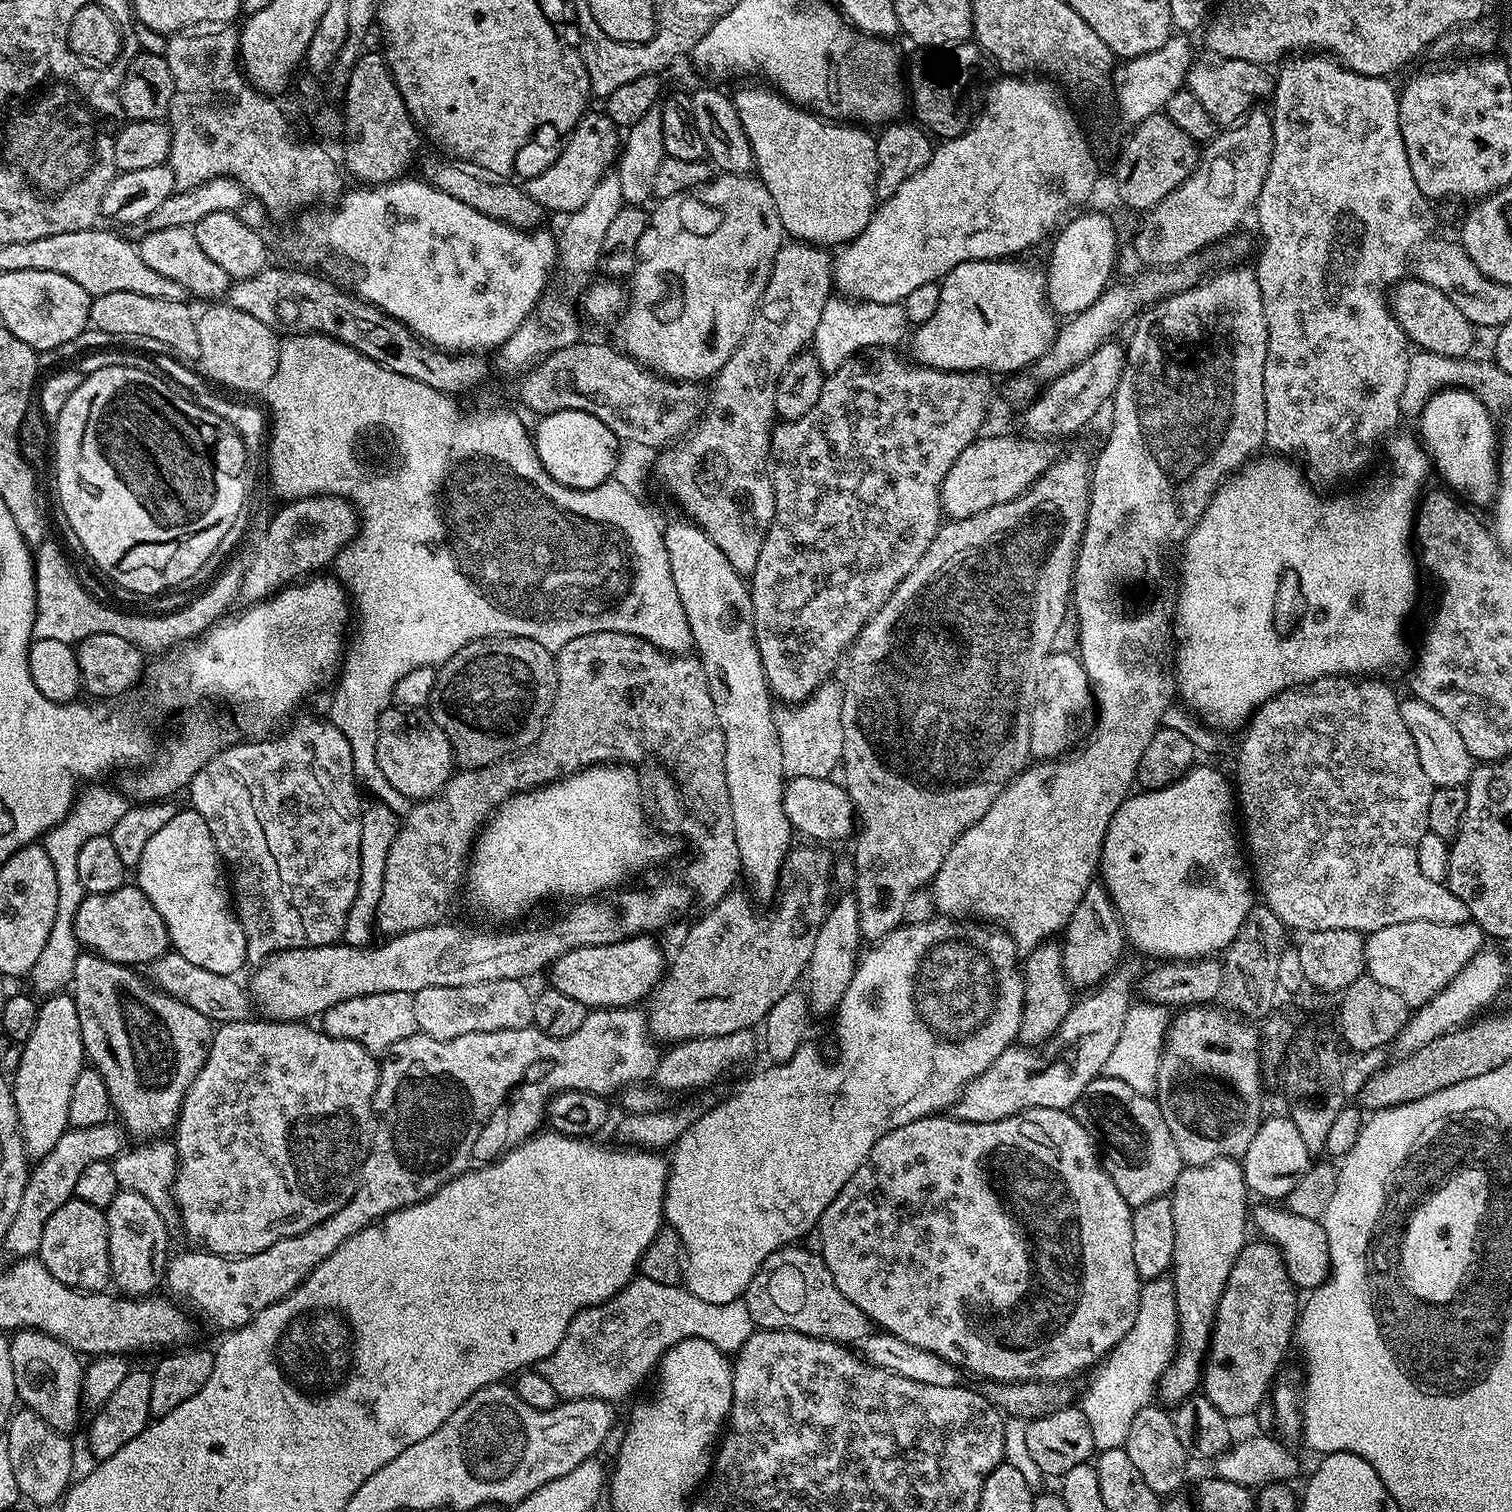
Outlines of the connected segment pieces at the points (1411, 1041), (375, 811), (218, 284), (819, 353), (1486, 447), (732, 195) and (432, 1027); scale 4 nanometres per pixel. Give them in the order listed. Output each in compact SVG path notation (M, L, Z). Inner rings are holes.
M1482 950L1464 967L1465 973L1473 972L1480 980L1464 980L1465 978L1451 980L1441 992L1430 998L1430 1002L1426 1002L1409 1015L1408 1025L1396 1035L1394 1041L1394 1048L1399 1051L1397 1053L1416 1052L1428 1042L1434 1042L1434 1038L1469 1023L1479 1013L1476 1012L1479 1008L1486 1007L1496 995L1497 999L1505 991L1504 960L1498 953L1488 951Z
M372 800L360 809L360 881L348 921L344 923L343 943L352 944L356 948L373 943L376 911L378 902L382 899L382 877L386 875L386 854L390 854L390 846L394 843L400 821L401 817L396 816L394 810L390 810L390 806L386 806L381 800Z
M191 227L148 232L145 236L139 237L138 247L142 254L142 262L146 262L146 266L151 266L163 277L180 283L185 293L192 295L193 292L194 295L208 300L204 302L227 297L230 277L226 274L226 270L222 270L222 266L218 266L204 253L202 246L198 246L198 238Z
M833 295L822 310L822 322L814 334L811 347L825 374L838 370L842 362L866 348L899 345L899 340L909 331L910 325L900 304L879 304L869 300L854 300L843 295Z
M1443 388L1433 393L1425 406L1419 412L1418 424L1420 424L1419 439L1422 441L1431 467L1445 480L1447 487L1453 493L1461 497L1468 496L1467 503L1491 505L1496 499L1496 490L1500 483L1498 471L1498 428L1492 425L1493 413L1482 404L1473 392L1464 388Z
M727 174L713 175L712 179L697 188L686 190L683 196L671 196L659 201L656 209L650 212L650 232L656 235L656 245L648 257L641 259L630 277L630 303L619 321L620 329L616 332L615 343L619 345L625 355L635 358L639 364L653 371L658 376L665 376L668 380L681 382L708 382L719 374L722 366L738 350L746 330L750 326L753 314L756 313L758 302L766 290L766 282L770 278L770 270L774 266L774 258L780 247L786 243L786 233L782 226L782 218L778 218L778 206L774 206L774 198L770 198L770 190L755 175L730 176Z
M503 980L502 982L478 982L478 986L430 986L426 990L418 990L414 994L414 1018L419 1031L426 1033L430 1038L438 1038L439 1040L449 1040L450 1038L458 1038L462 1034L474 1034L475 1032L489 1032L490 1030L514 1030L515 1028L526 1028L533 1023L534 999L533 989L528 989L529 985L523 980Z

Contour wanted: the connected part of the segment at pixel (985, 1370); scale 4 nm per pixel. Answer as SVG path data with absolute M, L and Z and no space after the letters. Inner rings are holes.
M1031 1108L1014 1114L1010 1118L1002 1118L998 1122L982 1122L981 1124L957 1120L948 1114L937 1114L924 1116L921 1120L915 1120L906 1126L898 1126L898 1130L890 1130L886 1134L882 1134L882 1138L878 1138L878 1142L874 1142L870 1154L866 1154L866 1162L862 1162L862 1166L858 1166L858 1170L854 1170L854 1174L848 1179L846 1186L842 1186L838 1198L834 1198L834 1202L830 1202L830 1206L826 1206L826 1210L820 1216L818 1231L822 1234L822 1250L819 1255L823 1256L830 1274L834 1278L834 1286L838 1286L838 1290L842 1290L842 1294L846 1294L846 1298L850 1298L850 1302L854 1302L854 1306L858 1306L858 1310L862 1310L862 1314L866 1314L877 1329L888 1332L891 1336L902 1338L922 1350L930 1350L930 1354L938 1354L957 1369L969 1368L974 1375L985 1376L985 1381L988 1382L1064 1382L1069 1379L1067 1376L1072 1376L1075 1372L1082 1371L1083 1368L1091 1369L1097 1361L1107 1356L1118 1342L1122 1342L1122 1338L1126 1338L1130 1326L1134 1326L1134 1318L1138 1314L1140 1305L1142 1281L1134 1266L1132 1209L1122 1198L1122 1194L1118 1194L1118 1186L1114 1186L1114 1182L1108 1176L1108 1171L1104 1168L1098 1155L1098 1148L1092 1136L1077 1122L1071 1111L1062 1108Z

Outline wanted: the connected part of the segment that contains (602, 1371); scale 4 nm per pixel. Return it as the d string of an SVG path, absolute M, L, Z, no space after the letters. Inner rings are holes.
M637 1275L614 1298L578 1313L571 1320L558 1348L540 1361L538 1371L557 1390L561 1399L617 1402L632 1391L651 1369L653 1371L657 1367L665 1353L683 1340L702 1338L713 1344L719 1352L732 1354L740 1350L755 1330L753 1319L742 1298L722 1304L702 1302L702 1298L680 1284L666 1286L662 1282L650 1282L650 1278Z

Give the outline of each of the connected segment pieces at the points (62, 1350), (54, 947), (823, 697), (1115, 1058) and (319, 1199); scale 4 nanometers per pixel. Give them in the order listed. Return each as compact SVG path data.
M32 1328L17 1331L8 1341L10 1362L14 1366L14 1386L19 1403L38 1414L54 1430L65 1434L80 1424L80 1408L84 1395L84 1368L81 1357L58 1338Z
M92 782L81 787L76 799L72 801L72 809L42 837L46 854L50 854L50 863L54 866L54 878L58 878L58 910L54 924L50 936L46 938L46 946L42 946L42 954L38 954L38 962L34 962L30 973L31 991L44 998L63 993L71 985L74 966L82 951L74 934L74 914L78 914L78 906L82 906L86 895L78 878L78 852L90 838L109 835L112 827L130 806L130 801L123 792L111 792L108 788L97 786L97 783Z
M829 680L823 684L803 705L784 706L777 709L776 729L782 749L782 768L787 779L796 778L830 778L833 770L841 765L843 747L843 729L841 714L841 698L843 689L835 681Z
M1147 1002L1133 1003L1126 1014L1126 1022L1122 1022L1122 1035L1110 1058L1106 1058L1103 1075L1114 1078L1118 1082L1126 1082L1130 1090L1138 1090L1138 1094L1155 1097L1158 1086L1158 1062L1162 1062L1164 1037L1170 1023L1170 1010L1161 1004Z
M249 1018L219 1025L212 1033L212 1045L208 1047L208 1057L190 1090L184 1095L180 1107L180 1115L176 1118L174 1137L176 1136L176 1152L178 1167L174 1181L174 1208L180 1211L180 1224L188 1236L197 1240L215 1256L249 1256L258 1254L274 1242L282 1238L300 1236L314 1225L330 1218L350 1198L356 1189L358 1169L363 1166L364 1159L372 1145L374 1131L374 1113L372 1099L378 1086L380 1065L377 1057L368 1052L358 1042L346 1038L328 1036L319 1027L311 1028L308 1022L291 1020L274 1020L267 1018Z

